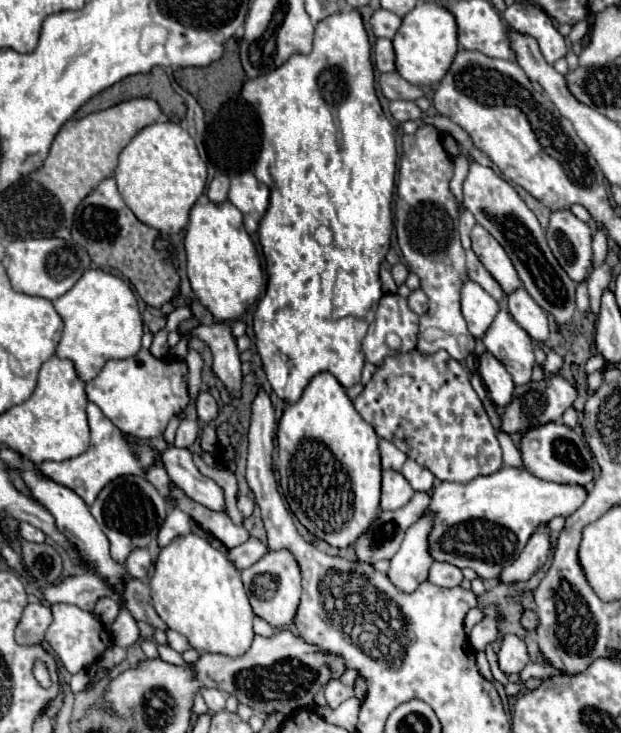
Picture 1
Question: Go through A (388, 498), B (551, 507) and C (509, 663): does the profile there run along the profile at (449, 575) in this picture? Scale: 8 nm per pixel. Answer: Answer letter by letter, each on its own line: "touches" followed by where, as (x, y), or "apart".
A: apart
B: touches (449, 563)
C: apart

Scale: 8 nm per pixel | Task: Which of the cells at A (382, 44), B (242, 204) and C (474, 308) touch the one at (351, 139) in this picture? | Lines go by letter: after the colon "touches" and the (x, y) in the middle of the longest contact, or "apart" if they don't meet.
A: touches (372, 60)
B: touches (268, 197)
C: apart

